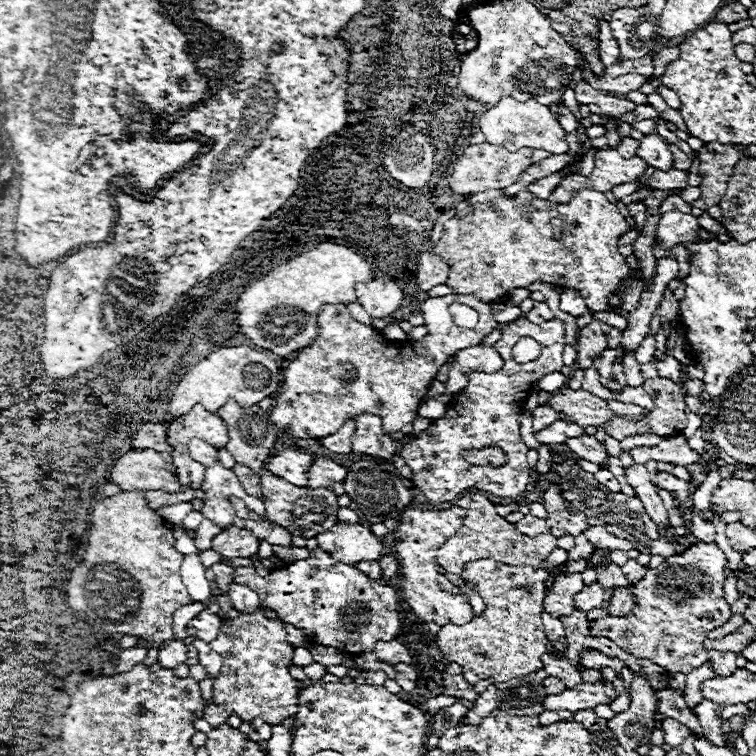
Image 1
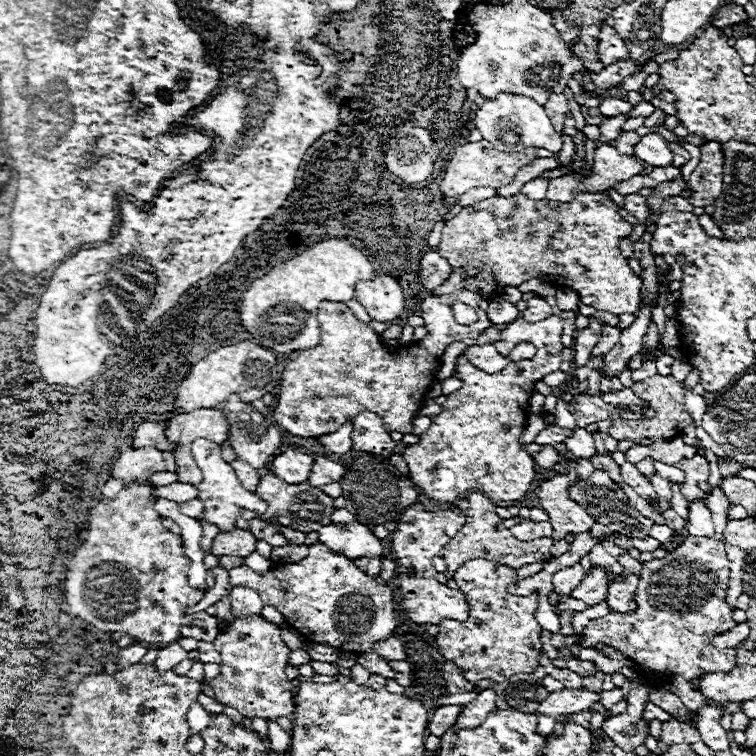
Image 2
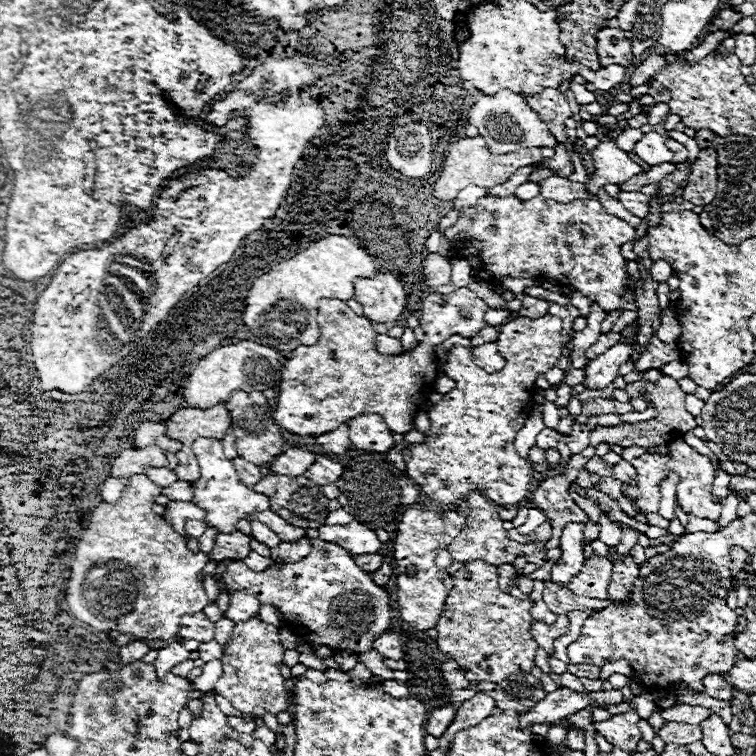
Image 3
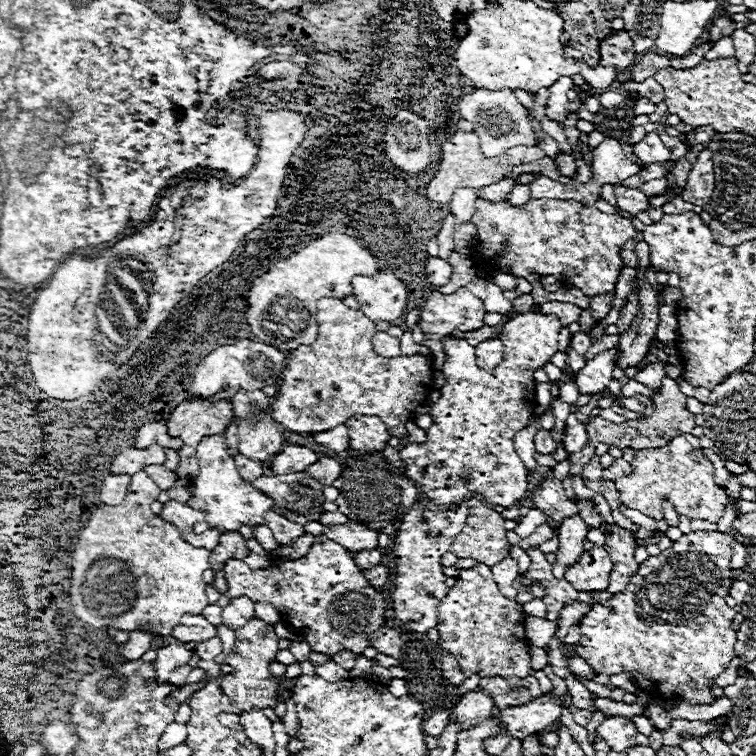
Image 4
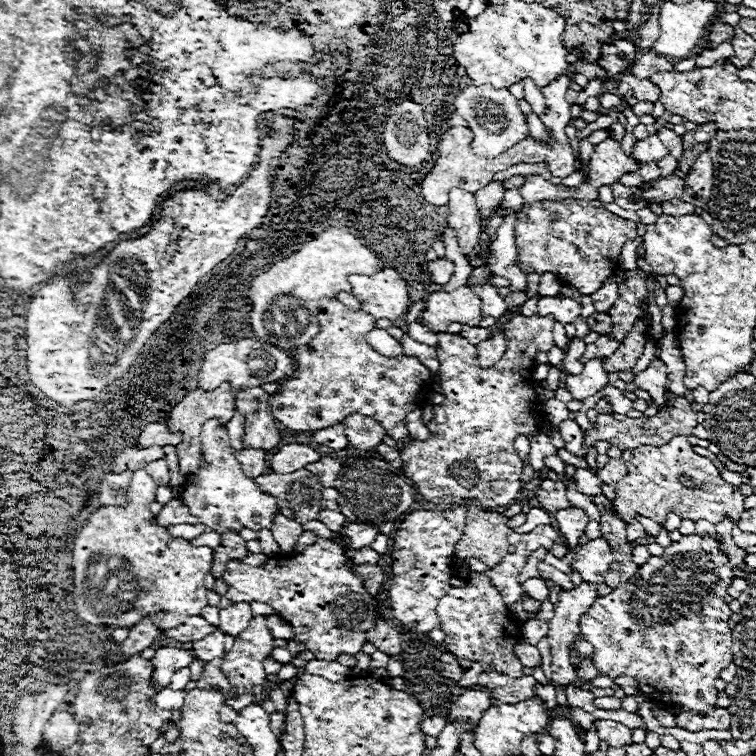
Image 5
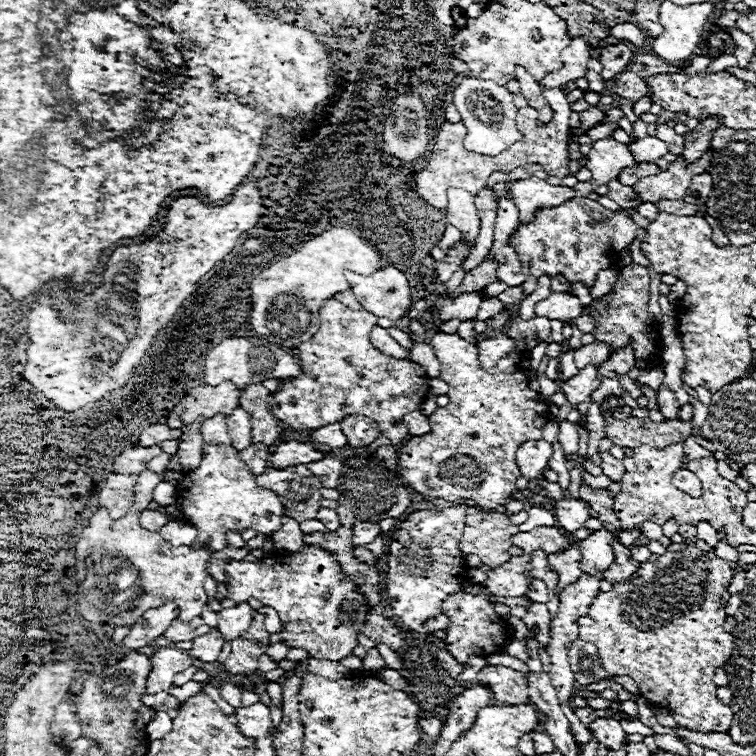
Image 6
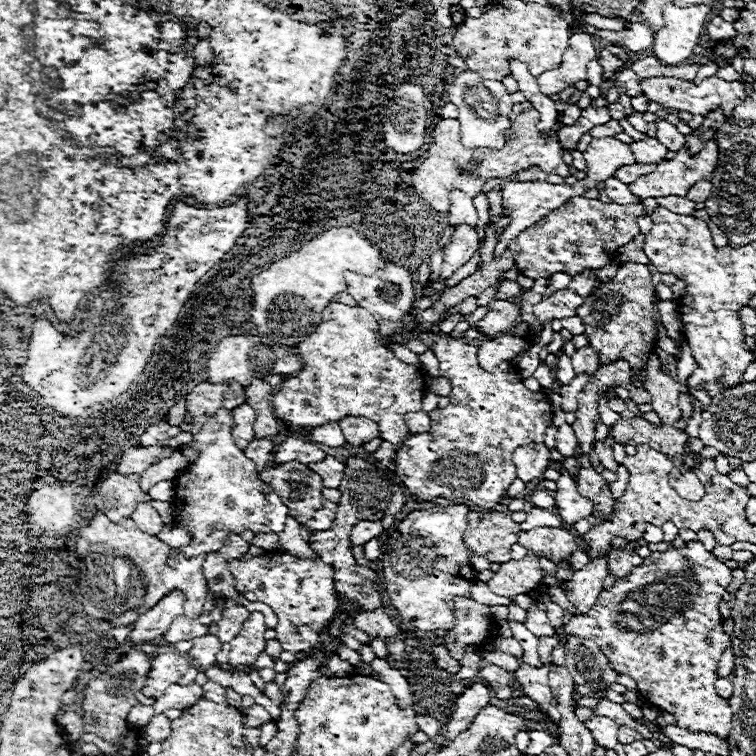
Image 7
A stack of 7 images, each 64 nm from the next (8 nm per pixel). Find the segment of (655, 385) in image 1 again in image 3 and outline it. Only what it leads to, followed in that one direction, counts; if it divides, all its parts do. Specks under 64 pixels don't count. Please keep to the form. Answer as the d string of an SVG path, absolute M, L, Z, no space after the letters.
M662 374L656 382L648 382L648 380L630 382L626 386L626 392L630 396L642 396L642 400L650 402L656 408L656 412L658 412L656 418L648 420L648 422L636 422L636 424L622 422L618 426L610 426L610 428L596 426L596 430L590 432L590 438L592 438L592 444L588 446L590 450L594 450L596 444L600 444L600 442L618 444L618 446L624 446L624 448L626 446L644 446L644 448L650 448L650 446L656 446L656 444L662 444L662 442L672 442L672 440L680 438L684 432L696 428L694 416L688 414L686 408L684 408L684 392L682 392L678 380L674 380L672 376Z

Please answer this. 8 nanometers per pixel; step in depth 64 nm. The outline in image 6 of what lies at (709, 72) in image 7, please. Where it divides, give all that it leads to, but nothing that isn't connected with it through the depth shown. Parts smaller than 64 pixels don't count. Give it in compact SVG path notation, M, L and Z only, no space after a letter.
M725 54L719 56L714 62L712 62L710 66L706 68L706 71L716 73L716 72L724 71L727 67L737 67L737 66L738 66L738 62L736 57L734 55Z

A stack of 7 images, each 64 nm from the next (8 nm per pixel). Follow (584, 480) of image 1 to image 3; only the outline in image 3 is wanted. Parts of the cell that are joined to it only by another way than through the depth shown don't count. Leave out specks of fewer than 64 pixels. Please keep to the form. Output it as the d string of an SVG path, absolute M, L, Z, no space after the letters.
M586 488L584 498L596 500L596 502L598 502L598 508L600 508L610 520L614 520L614 522L624 522L626 526L630 526L632 530L638 530L640 534L644 534L644 532L648 530L648 524L642 524L642 522L630 518L628 514L624 514L624 512L620 510L618 502L612 500L608 494L604 494L604 492L600 492L600 490L594 490L594 488Z

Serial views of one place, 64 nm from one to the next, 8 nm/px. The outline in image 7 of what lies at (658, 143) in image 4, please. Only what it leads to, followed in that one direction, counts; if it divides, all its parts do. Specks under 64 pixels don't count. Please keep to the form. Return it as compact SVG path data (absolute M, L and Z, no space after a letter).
M656 138L632 142L630 150L632 150L632 154L634 154L634 158L636 158L638 164L644 164L644 162L648 162L648 164L662 162L664 156L666 156L666 152L668 152L668 148L662 142L658 142Z

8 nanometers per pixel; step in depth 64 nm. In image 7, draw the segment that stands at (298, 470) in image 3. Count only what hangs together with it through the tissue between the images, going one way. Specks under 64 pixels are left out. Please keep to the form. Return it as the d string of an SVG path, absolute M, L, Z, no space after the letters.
M288 438L276 446L272 462L286 464L286 462L296 460L302 464L310 464L310 462L320 462L324 456L326 452L322 452L314 442L304 442L300 438Z

